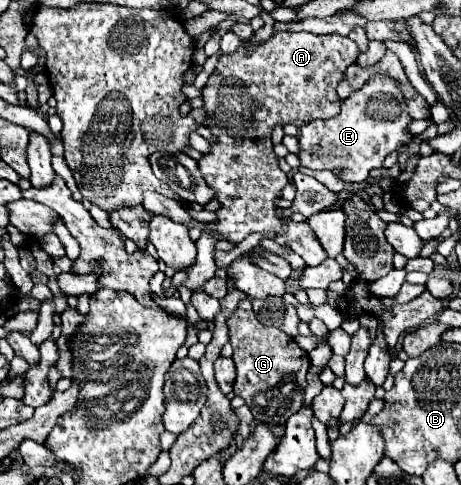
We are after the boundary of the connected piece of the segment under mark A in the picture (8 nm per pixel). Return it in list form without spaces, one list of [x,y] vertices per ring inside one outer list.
[[[274,32],[266,42],[254,46],[254,52],[248,52],[248,46],[254,40],[254,36],[256,34],[252,34],[248,40],[242,40],[242,46],[236,52],[224,54],[214,74],[210,76],[208,84],[202,88],[202,100],[204,100],[204,110],[208,118],[206,126],[208,128],[216,126],[218,142],[210,146],[208,154],[202,154],[202,158],[198,160],[198,168],[206,184],[214,190],[214,198],[220,202],[220,208],[214,210],[216,220],[206,224],[210,230],[202,230],[202,236],[196,240],[196,246],[198,246],[196,262],[190,268],[184,268],[172,276],[174,286],[186,284],[190,290],[202,290],[202,284],[214,276],[216,272],[214,254],[216,254],[216,242],[218,242],[216,234],[236,244],[242,242],[252,232],[262,234],[268,230],[276,230],[278,236],[286,234],[288,222],[276,214],[278,212],[276,198],[278,198],[278,192],[288,184],[288,176],[280,170],[278,158],[272,150],[272,142],[270,142],[272,130],[278,124],[300,126],[308,120],[336,116],[340,112],[340,98],[336,94],[336,86],[344,78],[344,70],[350,64],[354,64],[356,58],[360,56],[358,46],[350,38],[340,34],[316,36],[310,32]]]

